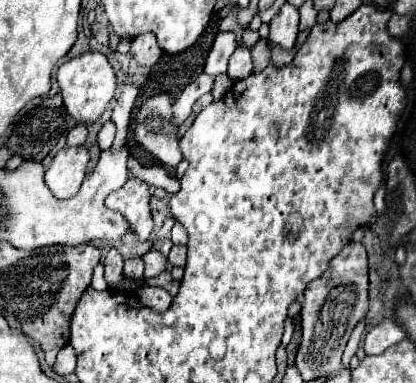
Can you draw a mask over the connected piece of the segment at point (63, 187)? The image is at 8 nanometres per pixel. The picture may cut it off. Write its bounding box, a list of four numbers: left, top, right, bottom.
[46,146,90,198]

